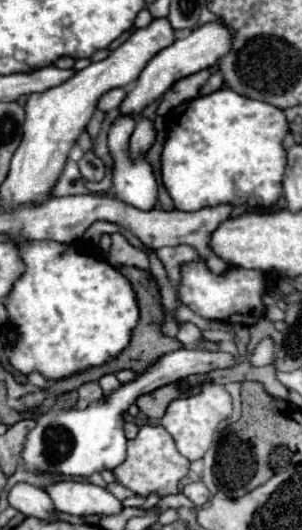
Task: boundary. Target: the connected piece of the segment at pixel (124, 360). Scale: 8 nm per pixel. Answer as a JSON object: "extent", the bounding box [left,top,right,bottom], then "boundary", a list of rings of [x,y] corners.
{"extent":[23,267,183,407],"boundary":[[[121,267],[121,273],[131,281],[133,289],[137,291],[139,309],[141,309],[141,319],[139,319],[139,323],[137,323],[137,327],[135,327],[135,331],[133,331],[133,337],[131,337],[129,347],[127,347],[117,359],[113,359],[113,361],[109,361],[109,363],[105,363],[105,365],[101,365],[101,367],[91,367],[91,369],[87,369],[87,371],[83,371],[83,373],[77,373],[77,375],[71,375],[71,377],[67,377],[67,379],[61,379],[61,381],[53,383],[53,385],[51,385],[49,389],[45,389],[45,391],[37,391],[37,393],[25,395],[23,401],[25,401],[29,407],[41,405],[49,395],[67,393],[67,391],[73,391],[73,389],[77,389],[79,385],[87,383],[87,381],[97,381],[97,379],[101,379],[101,377],[107,375],[107,373],[117,373],[117,371],[121,371],[121,369],[131,369],[131,371],[135,371],[135,373],[143,373],[143,371],[147,371],[151,365],[155,365],[155,361],[157,361],[159,357],[163,357],[163,355],[167,355],[167,353],[177,351],[177,349],[183,347],[183,345],[179,345],[177,339],[167,337],[167,335],[161,331],[161,325],[163,325],[165,315],[163,315],[163,307],[161,307],[161,293],[159,293],[159,287],[157,287],[157,281],[153,279],[153,275],[151,275],[149,271],[143,271],[143,269],[137,269],[137,267]]]}

